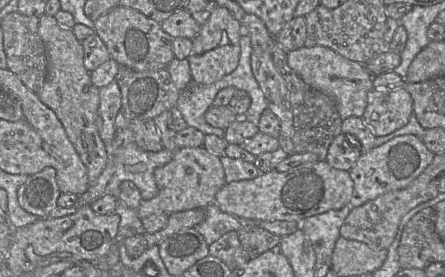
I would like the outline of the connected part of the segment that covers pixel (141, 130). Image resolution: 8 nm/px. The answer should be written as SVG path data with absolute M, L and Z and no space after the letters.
M121 110L115 119L115 126L116 129L129 128L132 130L135 143L144 151L158 152L164 148L159 130L152 119L128 119Z

